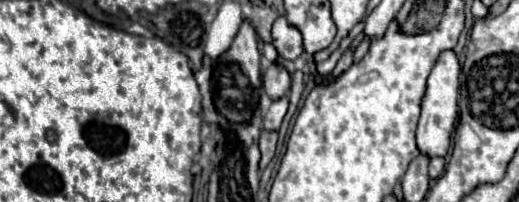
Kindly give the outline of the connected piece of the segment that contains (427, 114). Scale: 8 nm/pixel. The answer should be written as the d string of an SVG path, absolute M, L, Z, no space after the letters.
M453 50L441 52L437 58L437 64L433 66L433 72L429 74L425 96L421 100L421 116L417 126L417 146L427 156L447 156L449 144L451 144L451 132L455 128L457 120L457 98L459 98L459 58Z

